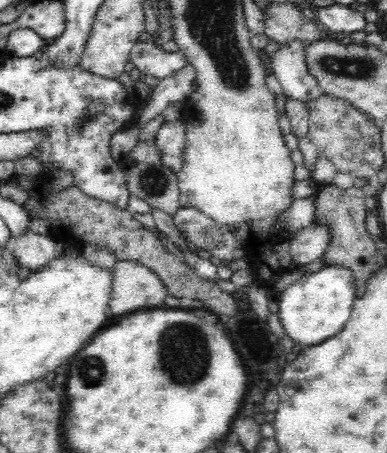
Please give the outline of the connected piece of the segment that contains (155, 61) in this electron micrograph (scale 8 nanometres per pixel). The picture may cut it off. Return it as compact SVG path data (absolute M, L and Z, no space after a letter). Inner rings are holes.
M149 40L137 41L130 50L129 59L141 74L149 74L157 80L169 76L187 64L186 55L182 51L166 52Z

